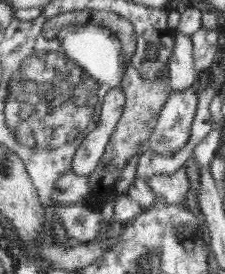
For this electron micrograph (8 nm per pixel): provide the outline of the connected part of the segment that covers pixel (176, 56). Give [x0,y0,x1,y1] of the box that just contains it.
[169,30,195,87]

